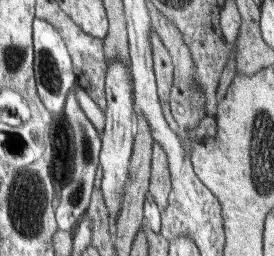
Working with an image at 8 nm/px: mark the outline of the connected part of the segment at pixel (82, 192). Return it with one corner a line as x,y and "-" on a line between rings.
75,83
74,87
70,89
67,94
65,102
65,119
73,129
73,143
75,143
75,155
73,163
73,175
71,175
71,183
61,189
59,193
59,202
57,203
57,210
55,215
58,217
59,229
62,231
75,232
78,223
85,219
85,213
89,208
91,194
93,193
93,186
95,181
96,171
100,166
100,151
102,148
101,133
96,130
96,127
91,123
91,120
85,115
83,109
79,105
77,99
77,90
81,86

